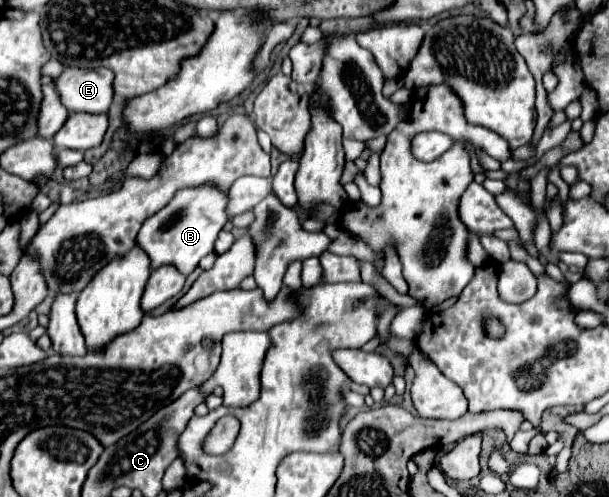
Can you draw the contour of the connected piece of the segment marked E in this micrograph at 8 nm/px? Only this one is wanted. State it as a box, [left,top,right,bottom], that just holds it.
[54,67,114,113]

